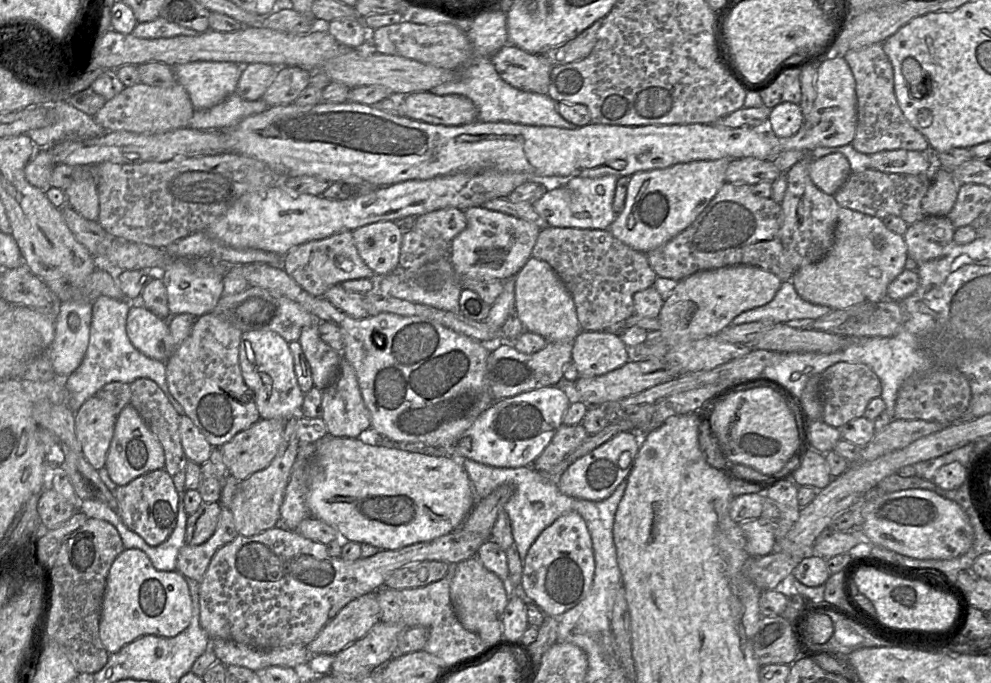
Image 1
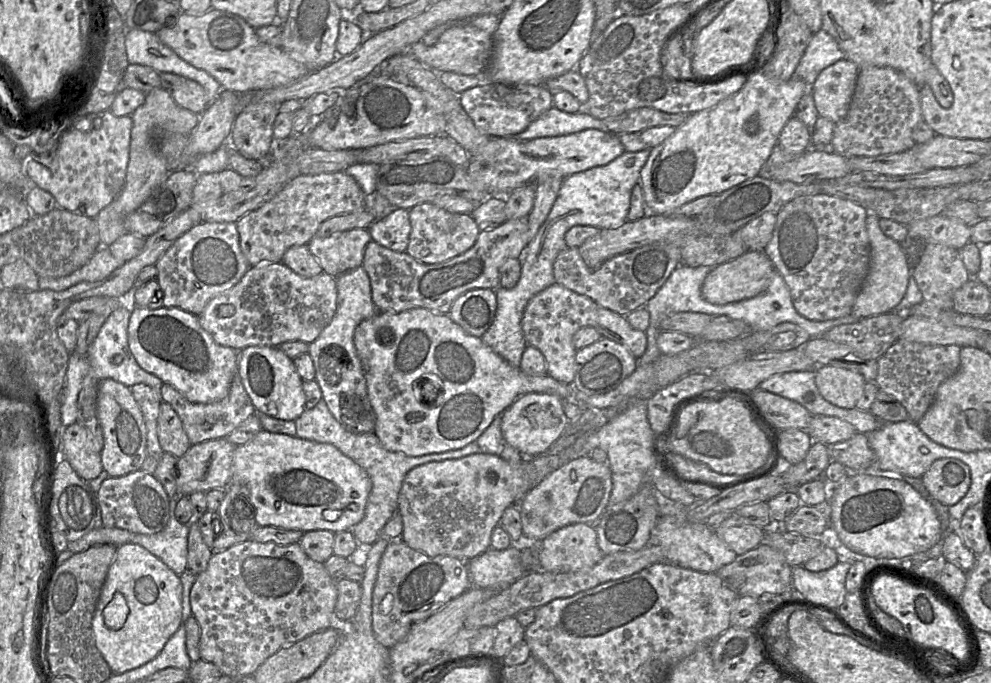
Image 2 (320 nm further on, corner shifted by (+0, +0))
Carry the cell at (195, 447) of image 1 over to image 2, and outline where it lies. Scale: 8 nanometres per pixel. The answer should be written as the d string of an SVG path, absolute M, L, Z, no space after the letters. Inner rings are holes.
M161 401L157 419L157 435L163 453L181 457L191 446L181 419L167 402Z

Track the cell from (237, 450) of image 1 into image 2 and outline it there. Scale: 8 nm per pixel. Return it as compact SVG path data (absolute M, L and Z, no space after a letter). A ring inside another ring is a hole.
M226 438L208 440L198 444L192 444L184 455L177 458L176 487L178 495L189 496L202 491L223 489L231 483L232 461L236 445Z

